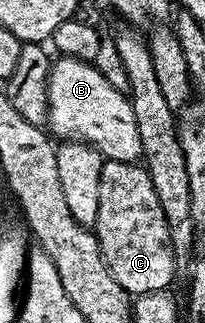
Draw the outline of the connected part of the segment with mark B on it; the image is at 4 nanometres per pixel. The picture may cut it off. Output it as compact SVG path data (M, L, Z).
M71 57L55 60L50 70L47 103L48 129L55 138L81 139L111 161L137 162L142 157L140 131L136 127L134 106L130 104L129 96L112 87L91 62Z

